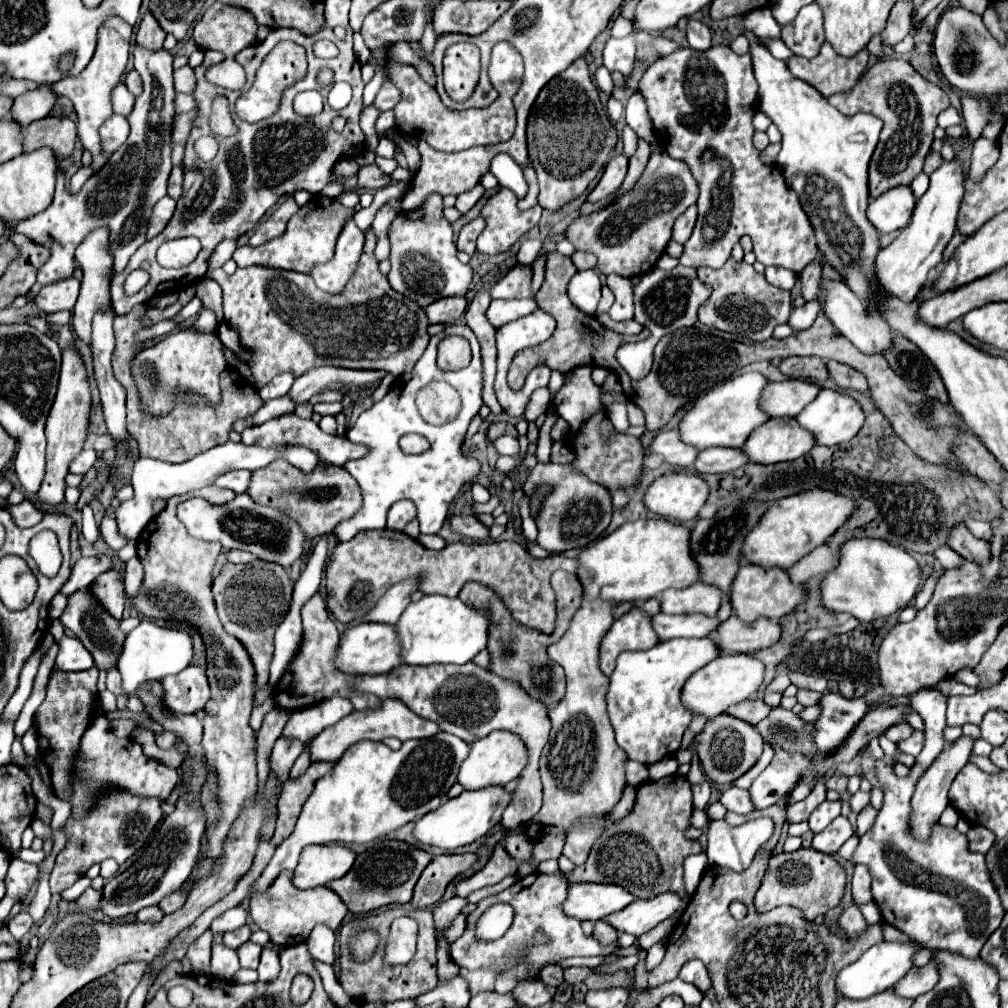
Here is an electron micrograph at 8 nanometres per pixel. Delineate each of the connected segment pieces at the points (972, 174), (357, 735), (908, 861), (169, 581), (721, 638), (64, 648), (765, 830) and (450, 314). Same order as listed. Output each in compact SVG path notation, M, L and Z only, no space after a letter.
M978 138L974 142L974 152L972 152L968 178L972 182L980 182L982 176L986 176L986 172L994 166L996 160L998 160L998 146L996 146L996 142L988 142L984 138Z
M382 700L380 708L368 708L368 710L354 710L350 716L344 716L338 720L338 724L322 730L310 744L312 760L338 760L346 748L356 744L358 740L374 740L380 742L388 736L394 736L398 740L410 740L410 738L430 738L438 732L436 722L428 722L424 718L418 718L410 708L406 708L400 700Z
M920 688L908 694L910 704L926 724L926 744L906 778L896 778L892 766L876 760L876 776L884 784L884 804L874 826L860 838L852 862L866 864L872 874L872 894L882 918L908 934L926 948L942 948L976 958L988 936L1000 926L1004 908L990 880L984 854L970 852L966 836L956 828L934 824L930 840L914 840L906 820L910 820L910 798L918 779L944 748L942 730L946 728L946 698L936 688Z
M208 486L208 488L202 488L198 492L190 492L186 496L172 496L168 500L168 506L162 514L158 514L146 528L144 532L140 534L138 538L138 558L144 566L144 586L138 594L138 598L132 600L132 604L136 606L138 612L142 612L146 618L170 618L170 620L176 620L176 622L188 622L192 624L194 628L200 630L202 638L204 638L204 644L206 644L206 652L208 652L208 682L210 682L210 688L212 688L212 698L208 700L204 712L206 712L206 718L204 718L204 738L202 738L202 748L206 752L206 758L208 762L216 768L218 772L218 796L222 800L220 808L220 818L214 826L210 826L210 832L208 832L208 842L210 842L210 848L206 852L206 856L202 858L200 862L200 870L198 870L198 878L194 882L198 882L200 878L204 878L210 868L214 866L214 860L222 854L222 840L226 838L232 822L236 820L242 804L246 798L252 798L254 796L254 788L256 788L256 732L250 728L250 712L252 712L252 686L254 686L254 668L252 668L252 662L244 650L244 646L230 634L224 632L220 620L218 620L218 614L216 614L216 608L214 608L214 598L212 598L212 592L210 592L210 586L212 586L212 580L210 580L210 572L212 572L212 566L216 562L222 546L216 544L216 542L204 542L204 540L198 540L198 538L192 538L188 536L186 528L182 528L182 522L176 520L176 506L178 506L178 498L192 498L192 496L202 496L204 500L208 500L210 504L226 504L230 502L236 494L226 490L226 488L214 488L214 486Z
M734 614L720 624L710 638L724 652L744 652L754 654L756 650L776 644L782 636L782 626L774 620L754 620L754 624L742 624Z
M52 620L50 622L50 632L58 640L58 644L60 644L60 652L58 652L54 670L78 672L78 670L88 670L88 668L94 666L94 660L92 660L90 652L82 646L80 640L68 638L64 634L64 628L62 628L60 620Z
M770 818L750 820L738 828L728 826L724 820L710 822L706 848L708 864L742 872L752 864L754 856L772 836L772 832L774 822Z
M446 296L426 308L430 324L454 324L466 312L466 296Z

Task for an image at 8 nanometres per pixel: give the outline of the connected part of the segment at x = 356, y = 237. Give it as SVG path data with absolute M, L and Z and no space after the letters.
M354 220L346 222L342 232L338 234L338 244L334 250L334 258L326 264L316 264L310 270L316 286L328 294L340 294L356 270L358 256L365 242L364 232L354 224Z

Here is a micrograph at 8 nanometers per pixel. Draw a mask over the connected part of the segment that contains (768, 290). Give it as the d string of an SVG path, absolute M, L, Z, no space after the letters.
M730 258L722 268L698 268L698 278L712 286L710 298L700 308L700 322L714 326L718 330L726 330L732 334L740 334L754 342L768 340L772 336L774 326L786 324L790 316L790 292L782 288L774 288L766 282L764 274L758 274L750 264L736 262Z

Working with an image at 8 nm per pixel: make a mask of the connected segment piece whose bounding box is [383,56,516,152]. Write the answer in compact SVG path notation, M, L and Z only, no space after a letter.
M384 56L384 64L390 70L391 81L400 88L402 92L402 100L398 102L398 106L394 108L396 112L396 128L408 136L414 138L422 138L426 140L432 148L442 150L442 152L458 152L458 150L466 150L478 144L498 144L504 142L508 138L512 138L514 134L514 106L510 98L498 98L496 102L492 102L488 108L482 110L462 110L462 112L450 112L438 92L422 80L422 76L418 74L418 70L414 66L402 66L401 63L390 60Z

